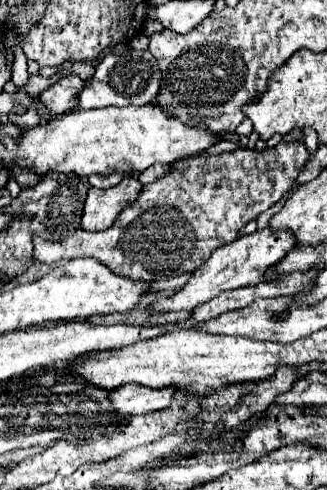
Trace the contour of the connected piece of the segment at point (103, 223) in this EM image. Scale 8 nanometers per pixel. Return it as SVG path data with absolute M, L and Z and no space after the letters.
M124 177L118 185L110 189L88 189L84 203L84 213L80 227L82 229L106 229L114 223L120 211L126 205L132 205L142 189L142 183L136 177Z

